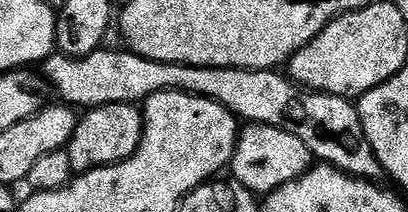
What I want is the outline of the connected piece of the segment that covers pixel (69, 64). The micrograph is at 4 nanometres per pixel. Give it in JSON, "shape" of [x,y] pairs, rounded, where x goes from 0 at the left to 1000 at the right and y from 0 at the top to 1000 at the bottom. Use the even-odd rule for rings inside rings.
{"shape":[[[255,222],[206,269],[164,269],[142,241],[113,269],[100,297],[100,330],[115,382],[145,434],[142,472],[196,519],[235,514],[250,495],[277,486],[348,486],[363,458],[395,429],[444,429],[468,439],[475,458],[500,458],[522,486],[542,486],[588,575],[618,590],[657,590],[689,599],[689,618],[708,618],[708,637],[728,637],[748,693],[757,693],[765,745],[775,764],[826,788],[860,835],[882,835],[922,863],[941,849],[944,821],[914,693],[904,693],[904,656],[895,656],[895,599],[885,599],[880,519],[868,472],[836,458],[828,439],[775,439],[740,401],[725,401],[711,358],[672,325],[583,325],[581,316],[473,316],[444,297],[395,297],[375,278],[355,278],[346,259],[309,226],[270,231]]]}

